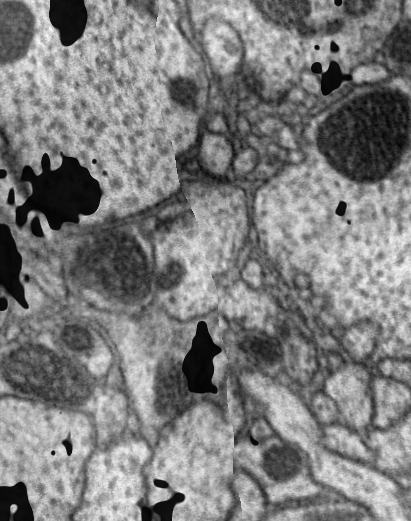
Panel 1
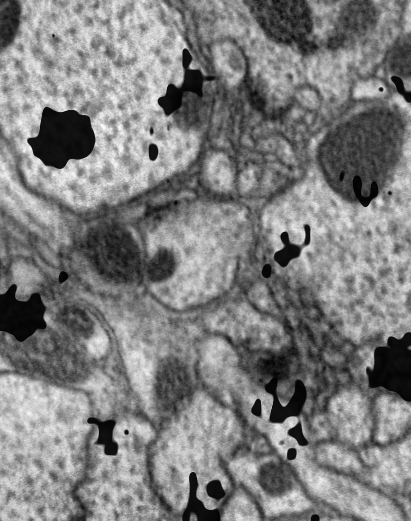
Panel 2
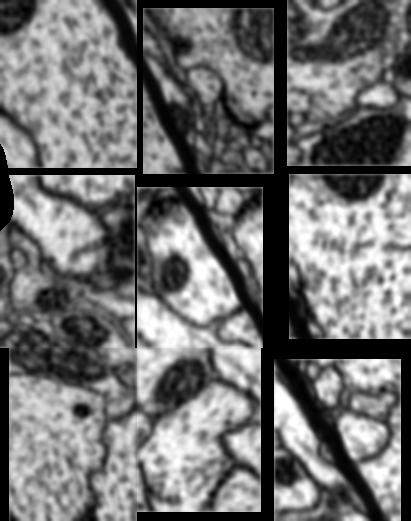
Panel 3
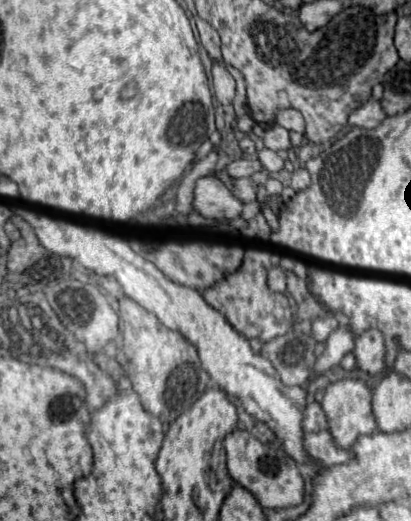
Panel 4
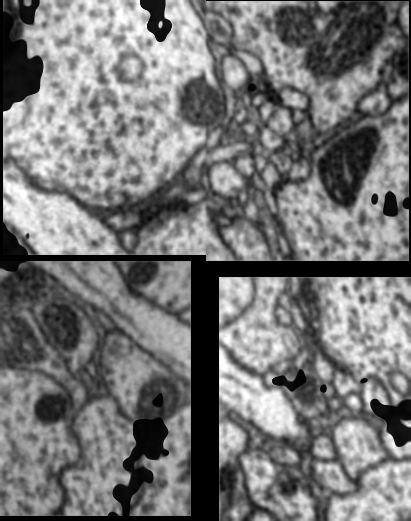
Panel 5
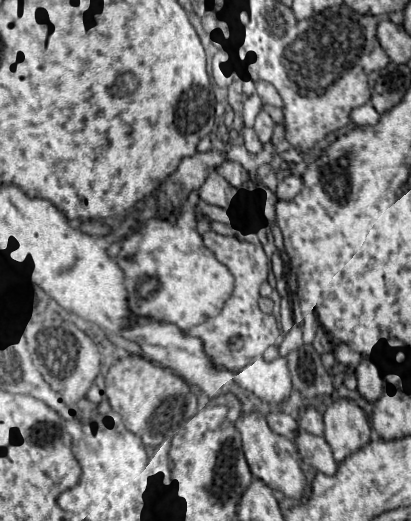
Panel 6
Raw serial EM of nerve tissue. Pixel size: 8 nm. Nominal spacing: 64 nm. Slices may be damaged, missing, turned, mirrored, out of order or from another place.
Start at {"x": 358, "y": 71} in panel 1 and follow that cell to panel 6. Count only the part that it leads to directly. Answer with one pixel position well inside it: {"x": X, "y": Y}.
{"x": 365, "y": 115}

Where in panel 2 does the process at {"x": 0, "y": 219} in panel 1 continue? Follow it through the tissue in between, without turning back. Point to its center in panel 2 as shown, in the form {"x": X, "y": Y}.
{"x": 7, "y": 225}

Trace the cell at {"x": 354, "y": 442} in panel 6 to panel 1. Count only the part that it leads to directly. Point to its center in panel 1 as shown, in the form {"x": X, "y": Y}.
{"x": 351, "y": 388}

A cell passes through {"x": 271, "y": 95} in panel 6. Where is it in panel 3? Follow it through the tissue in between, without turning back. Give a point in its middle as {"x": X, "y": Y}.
{"x": 295, "y": 101}

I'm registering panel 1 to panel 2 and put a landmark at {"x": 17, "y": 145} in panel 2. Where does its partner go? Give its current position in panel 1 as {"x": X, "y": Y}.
{"x": 24, "y": 156}

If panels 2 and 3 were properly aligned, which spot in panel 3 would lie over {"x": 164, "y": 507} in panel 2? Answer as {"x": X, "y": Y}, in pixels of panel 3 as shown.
{"x": 147, "y": 494}

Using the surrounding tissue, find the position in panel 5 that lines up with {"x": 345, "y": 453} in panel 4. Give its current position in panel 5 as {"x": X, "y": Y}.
{"x": 360, "y": 477}

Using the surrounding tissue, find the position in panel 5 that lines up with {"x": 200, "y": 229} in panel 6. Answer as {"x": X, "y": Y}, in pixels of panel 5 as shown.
{"x": 209, "y": 218}

